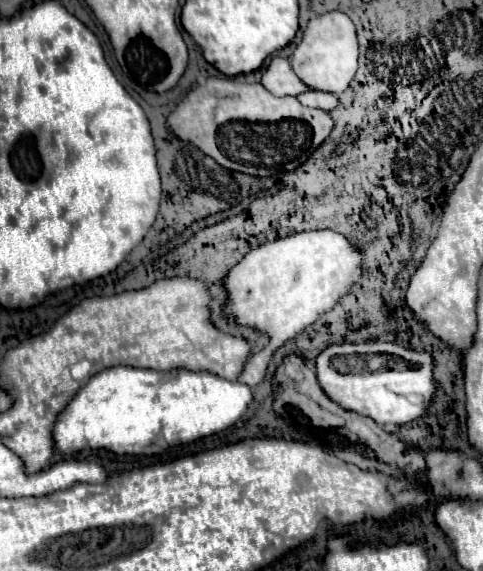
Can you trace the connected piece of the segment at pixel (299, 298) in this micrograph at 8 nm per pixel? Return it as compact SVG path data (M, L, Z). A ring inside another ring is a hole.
M307 231L295 233L285 239L277 239L251 249L227 275L223 281L227 301L223 307L227 323L251 327L267 335L273 349L281 347L287 339L295 337L307 325L311 325L319 315L329 311L339 297L343 297L355 281L361 277L361 253L353 249L345 235L335 231Z

